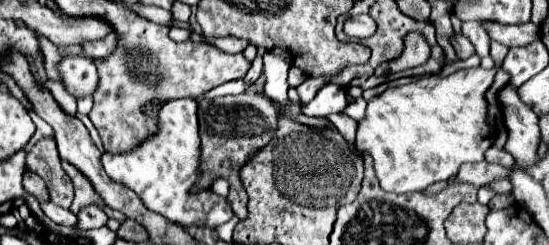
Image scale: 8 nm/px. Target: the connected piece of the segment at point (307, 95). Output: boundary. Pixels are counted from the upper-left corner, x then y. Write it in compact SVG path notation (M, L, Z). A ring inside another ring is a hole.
M317 76L317 78L307 78L299 88L297 88L297 92L299 92L299 96L301 96L301 100L303 100L303 104L309 103L313 100L313 96L325 86L329 82L329 76Z

